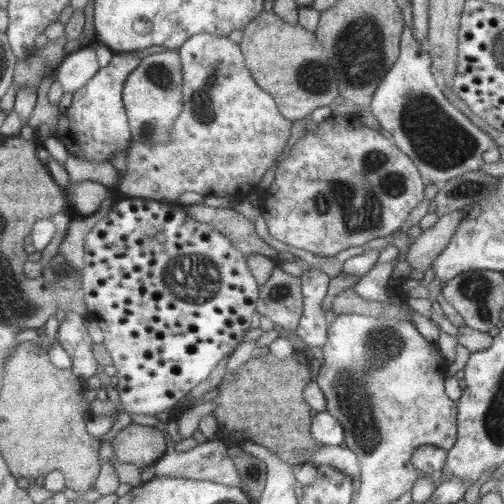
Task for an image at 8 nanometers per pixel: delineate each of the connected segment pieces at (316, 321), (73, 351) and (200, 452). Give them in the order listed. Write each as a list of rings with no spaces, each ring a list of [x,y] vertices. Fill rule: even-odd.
[[[308,269],[302,279],[303,314],[298,328],[295,330],[304,344],[324,346],[328,340],[325,310],[322,308],[323,298],[327,295],[331,280],[327,274],[318,269]]]
[[[74,311],[66,312],[66,319],[59,324],[57,340],[72,360],[71,371],[81,379],[95,376],[98,363],[93,353],[87,318]]]
[[[220,438],[204,440],[196,447],[180,453],[169,443],[166,452],[154,464],[156,477],[182,477],[190,480],[209,480],[218,484],[232,487],[242,487],[244,481],[228,452],[229,446],[221,442]]]

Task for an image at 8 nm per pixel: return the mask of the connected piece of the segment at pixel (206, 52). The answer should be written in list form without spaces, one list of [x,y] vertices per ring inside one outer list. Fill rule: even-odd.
[[[201,33],[186,40],[186,43],[176,51],[180,56],[182,70],[184,72],[182,114],[180,114],[180,118],[177,118],[173,130],[171,130],[171,134],[168,135],[170,141],[160,143],[158,146],[131,142],[130,148],[126,151],[128,166],[126,171],[120,172],[119,184],[116,187],[128,197],[147,198],[169,203],[178,203],[178,196],[183,192],[197,192],[206,197],[230,195],[236,198],[244,198],[244,196],[256,192],[256,186],[261,181],[264,173],[275,163],[276,159],[282,156],[284,144],[287,144],[286,140],[290,140],[290,128],[293,121],[284,118],[284,116],[278,112],[274,98],[272,98],[268,92],[264,92],[262,88],[258,87],[248,68],[246,68],[245,59],[240,46],[236,44],[236,42],[232,42],[232,40],[228,40],[228,37]]]

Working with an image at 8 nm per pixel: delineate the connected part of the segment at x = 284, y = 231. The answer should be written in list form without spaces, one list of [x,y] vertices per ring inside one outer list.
[[[358,112],[333,113],[318,123],[318,129],[308,130],[296,141],[290,155],[279,164],[272,184],[261,192],[261,209],[275,239],[312,254],[331,257],[351,246],[363,246],[373,238],[392,235],[422,202],[427,184],[427,176],[418,172],[414,161],[394,145],[393,138],[384,138],[379,130],[364,125]]]

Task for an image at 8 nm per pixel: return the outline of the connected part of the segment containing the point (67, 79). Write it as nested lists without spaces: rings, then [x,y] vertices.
[[[91,43],[82,47],[77,52],[72,52],[65,56],[59,64],[56,80],[60,82],[64,93],[78,92],[82,86],[100,71],[96,50]]]

